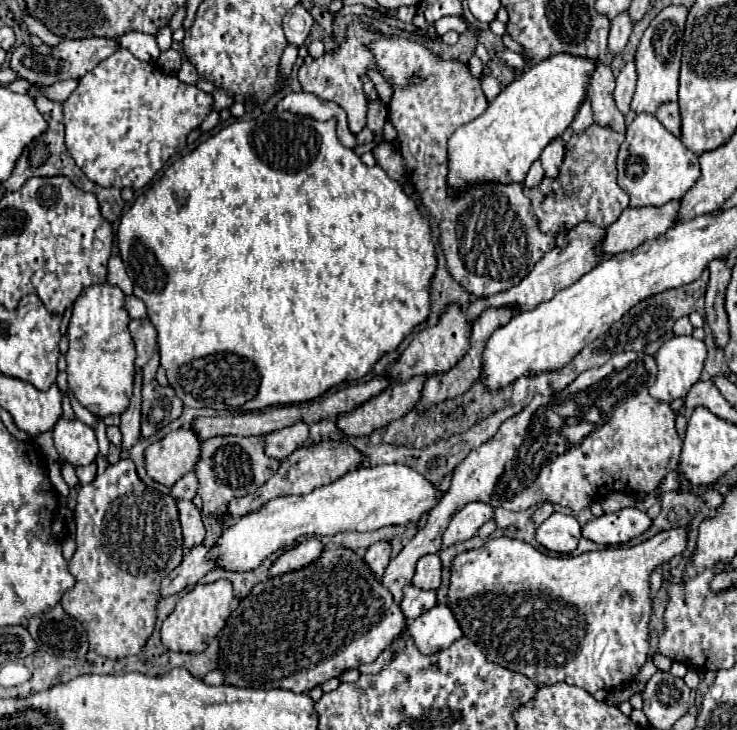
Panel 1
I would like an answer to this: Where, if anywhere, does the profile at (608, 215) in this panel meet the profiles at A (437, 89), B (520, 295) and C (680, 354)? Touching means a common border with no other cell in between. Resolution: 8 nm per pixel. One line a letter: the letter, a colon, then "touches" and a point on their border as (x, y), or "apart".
A: touches (534, 214)
B: touches (587, 222)
C: apart

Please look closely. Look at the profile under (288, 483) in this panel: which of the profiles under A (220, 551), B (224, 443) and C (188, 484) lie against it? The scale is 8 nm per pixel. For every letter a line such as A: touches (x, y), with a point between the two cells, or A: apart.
A: touches (304, 494)
B: touches (255, 491)
C: apart

